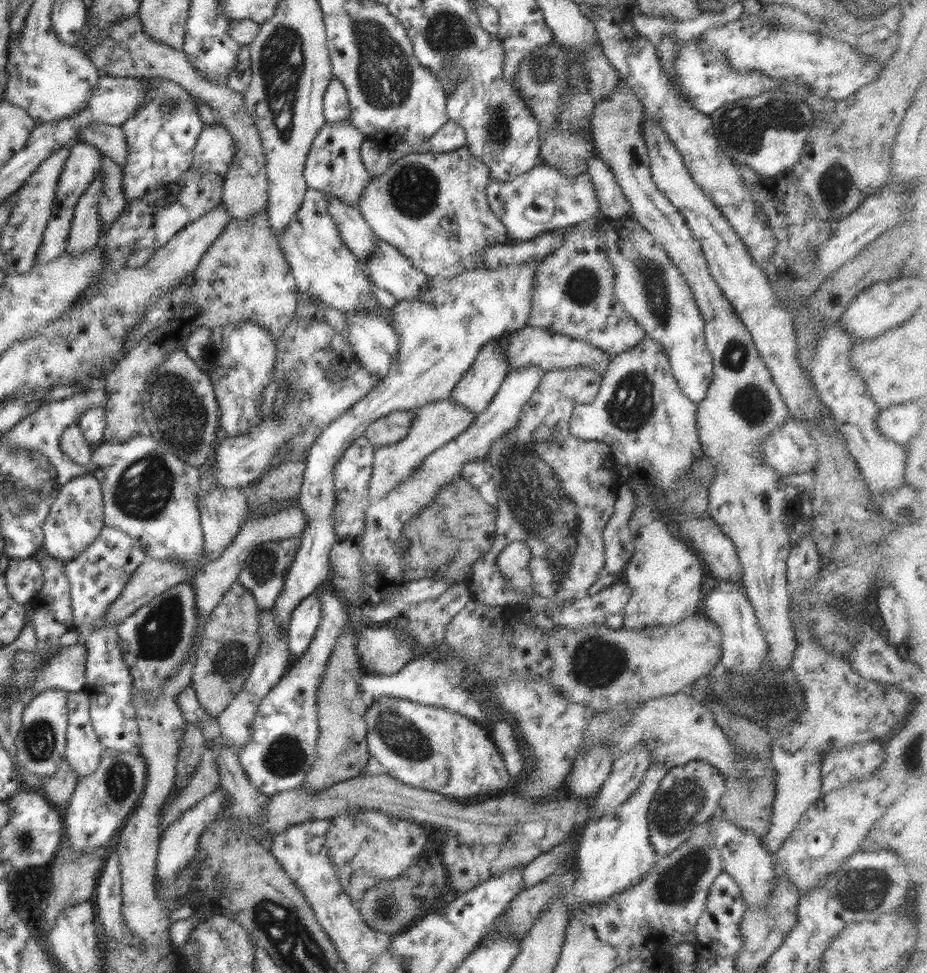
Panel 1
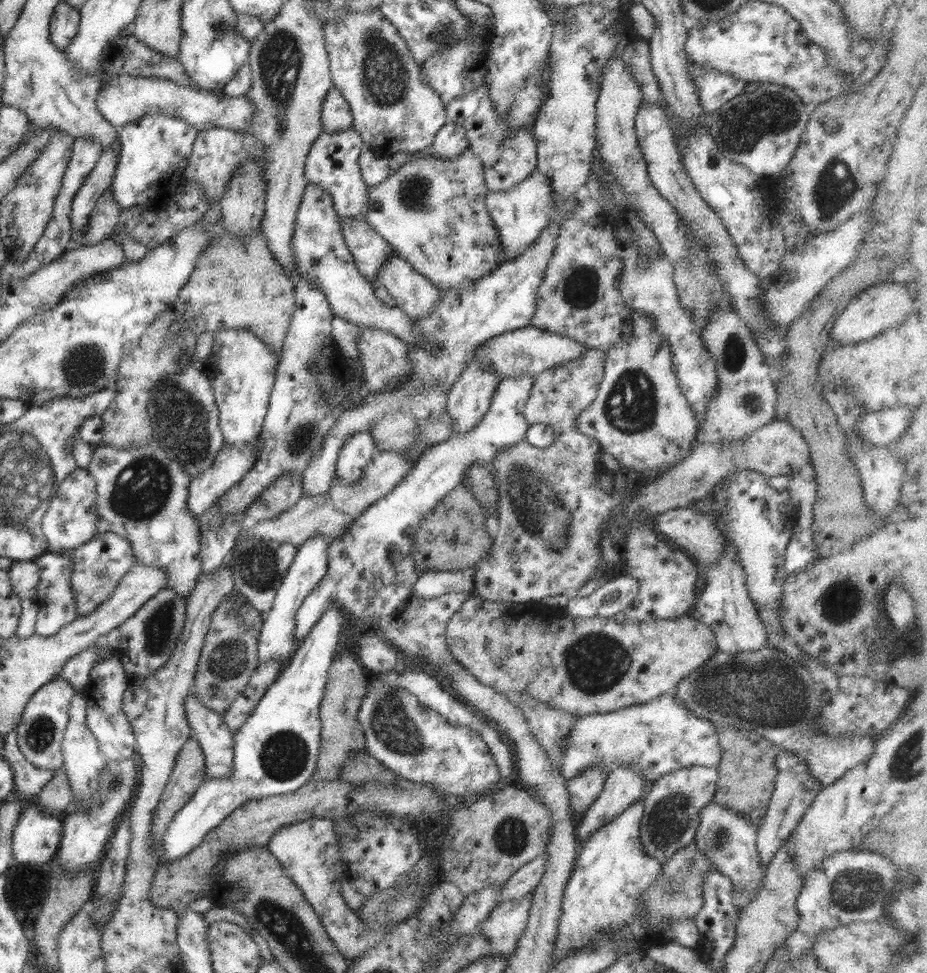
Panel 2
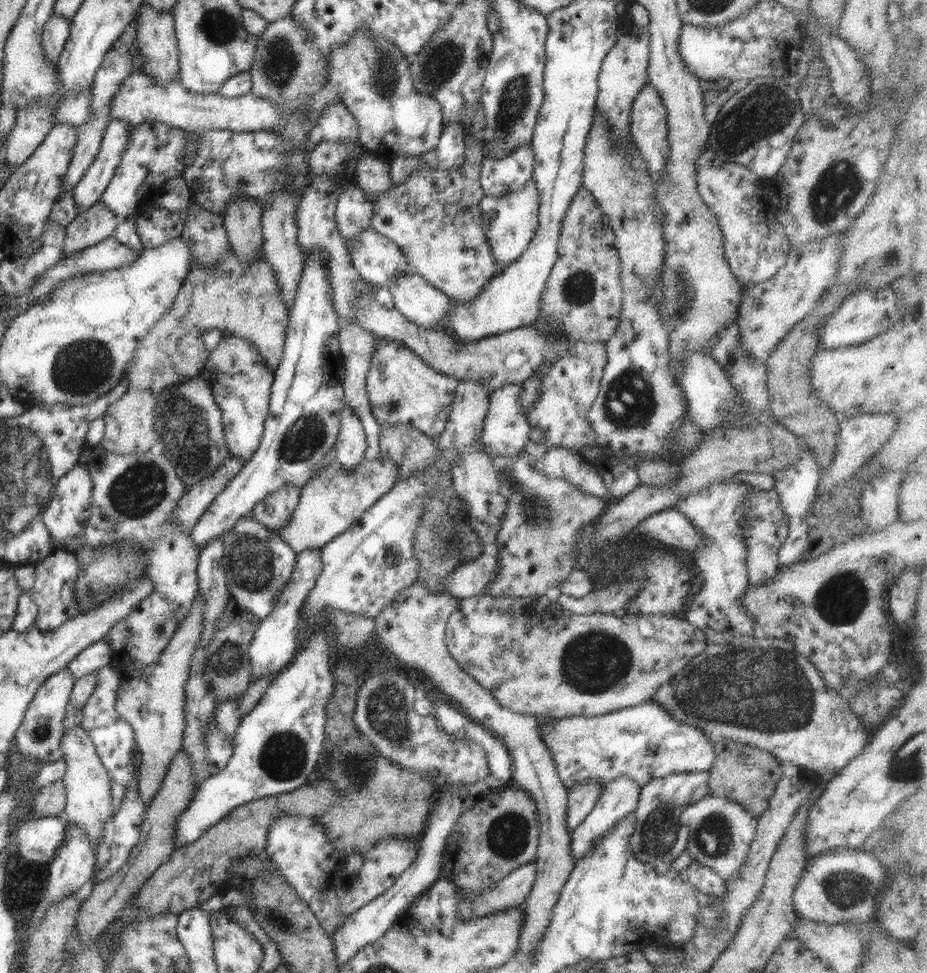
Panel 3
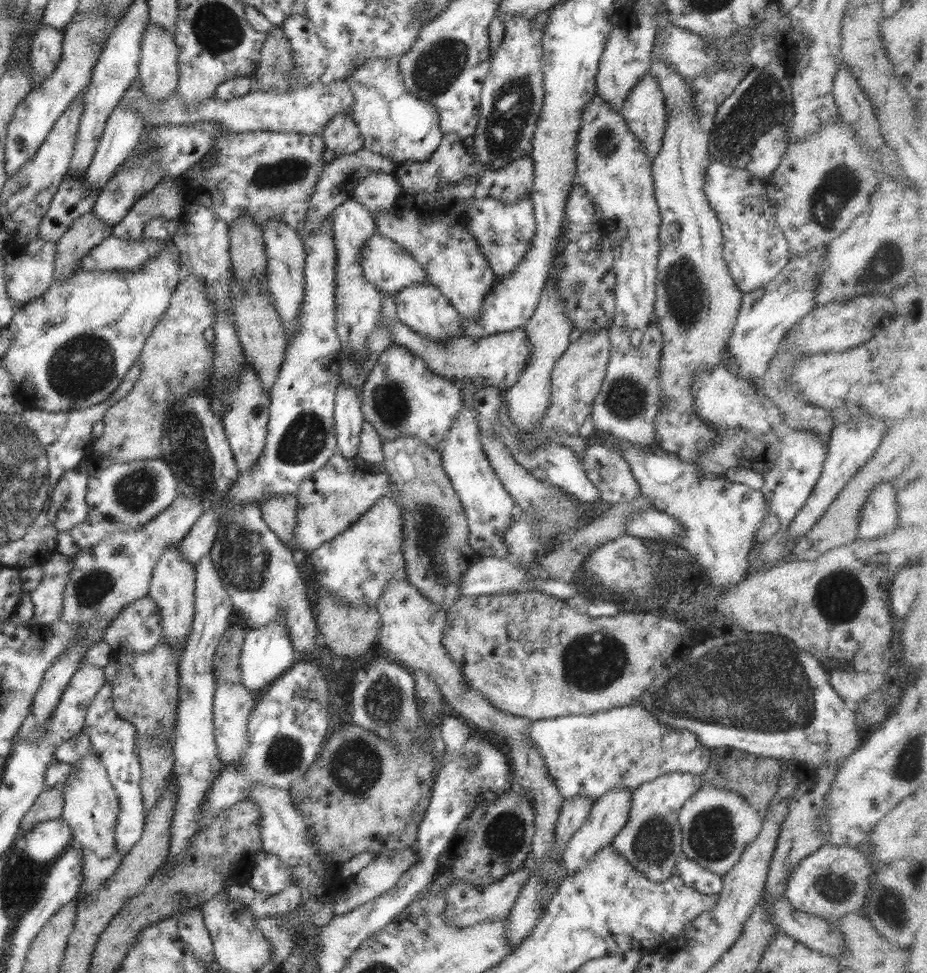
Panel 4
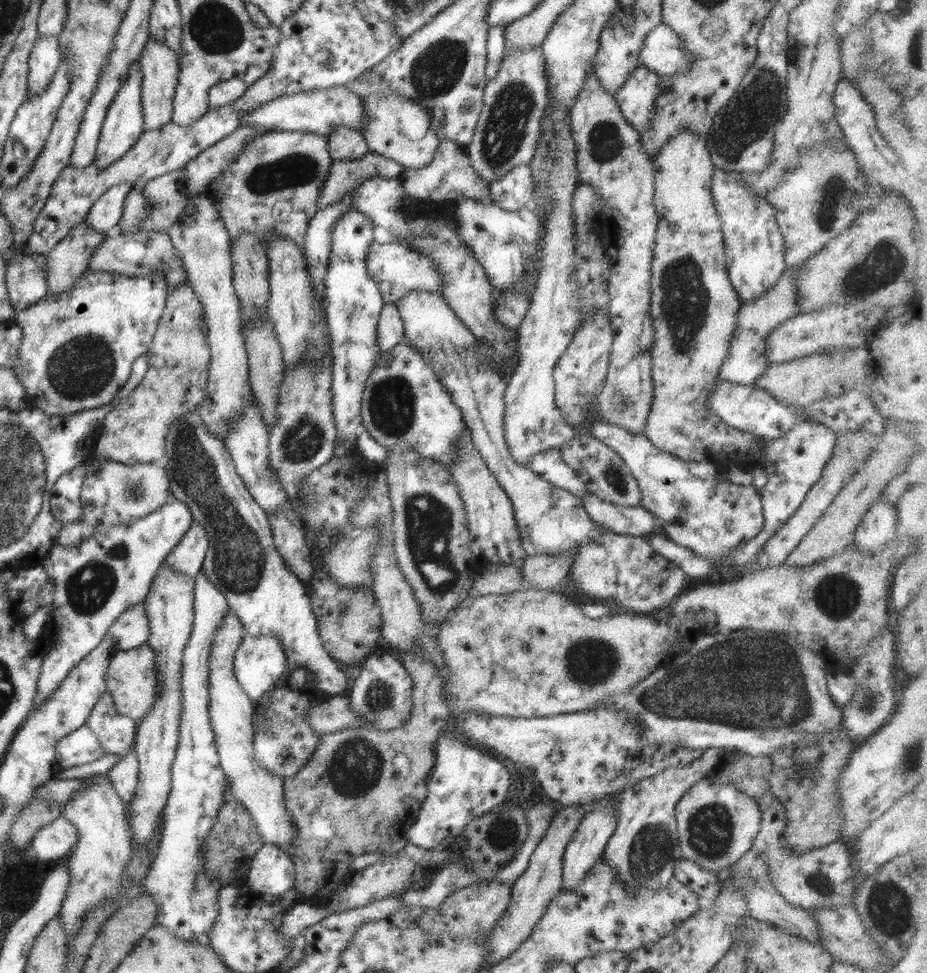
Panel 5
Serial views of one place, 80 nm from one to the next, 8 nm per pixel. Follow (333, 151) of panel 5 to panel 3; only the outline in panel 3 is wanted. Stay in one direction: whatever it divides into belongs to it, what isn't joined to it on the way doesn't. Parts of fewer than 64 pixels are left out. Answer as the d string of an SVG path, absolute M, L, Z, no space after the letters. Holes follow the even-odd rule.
M342 100L336 103L330 103L324 107L324 111L320 113L320 118L317 120L317 125L322 130L322 138L330 142L359 142L359 128L354 118L354 115L348 111Z

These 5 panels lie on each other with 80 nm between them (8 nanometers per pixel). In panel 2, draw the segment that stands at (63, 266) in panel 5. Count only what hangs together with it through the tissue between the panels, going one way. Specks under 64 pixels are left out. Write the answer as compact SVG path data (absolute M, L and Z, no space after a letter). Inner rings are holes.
M111 186L108 187L89 216L87 227L83 232L84 236L71 236L67 249L96 245L108 239L118 224L121 210L113 197Z

